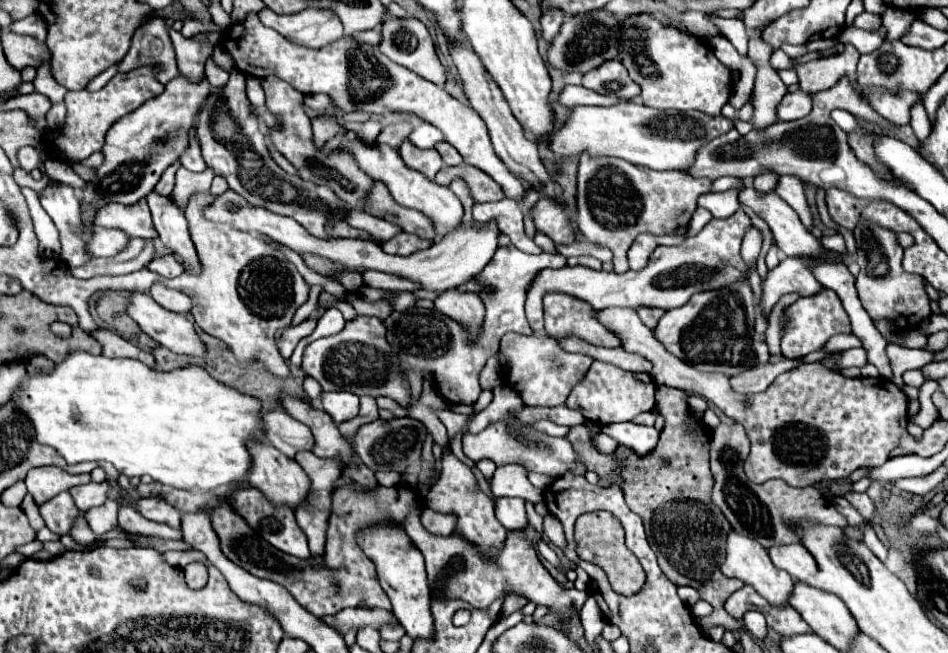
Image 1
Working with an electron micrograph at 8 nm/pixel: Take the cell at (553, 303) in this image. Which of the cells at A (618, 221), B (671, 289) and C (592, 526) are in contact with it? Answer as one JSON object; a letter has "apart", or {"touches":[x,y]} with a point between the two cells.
{"A":"apart","B":{"touches":[566,296]},"C":"apart"}

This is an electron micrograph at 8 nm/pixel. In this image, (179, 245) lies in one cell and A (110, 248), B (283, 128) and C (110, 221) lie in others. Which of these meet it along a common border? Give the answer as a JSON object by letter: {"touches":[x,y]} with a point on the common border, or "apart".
{"A":"apart","B":"apart","C":{"touches":[151,217]}}

